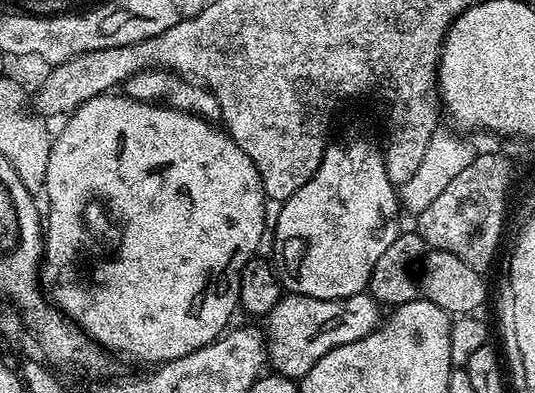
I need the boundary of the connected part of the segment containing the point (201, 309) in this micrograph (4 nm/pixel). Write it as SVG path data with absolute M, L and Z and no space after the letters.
M105 94L95 96L80 105L75 112L67 117L68 120L64 124L64 129L59 133L55 133L52 141L52 149L50 150L50 162L46 166L46 180L44 182L43 195L48 196L48 212L46 208L46 227L44 228L44 251L42 253L42 263L40 266L40 287L45 296L55 307L59 308L76 327L84 331L91 340L95 340L101 348L109 353L125 352L132 360L141 360L142 363L148 364L144 366L159 366L161 364L169 364L171 360L182 358L186 354L190 354L194 350L198 350L202 346L206 346L211 340L216 340L222 333L233 323L232 315L238 312L240 303L240 275L246 266L246 262L250 262L257 255L256 252L260 248L260 239L265 239L266 231L264 229L264 187L262 186L262 178L258 174L258 170L254 166L254 162L250 162L250 158L246 154L246 150L242 150L233 142L231 136L223 127L215 128L211 119L197 116L195 112L183 112L177 108L166 108L162 104L149 102L146 100L134 100L130 96L123 94Z

